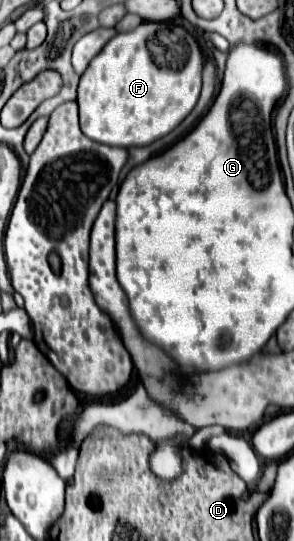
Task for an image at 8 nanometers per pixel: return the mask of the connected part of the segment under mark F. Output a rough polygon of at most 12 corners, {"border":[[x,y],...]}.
{"border":[[143,21],[93,57],[77,88],[81,131],[143,147],[201,93],[203,55],[157,67]]}

